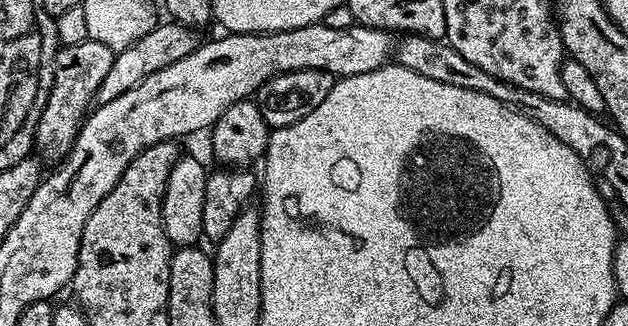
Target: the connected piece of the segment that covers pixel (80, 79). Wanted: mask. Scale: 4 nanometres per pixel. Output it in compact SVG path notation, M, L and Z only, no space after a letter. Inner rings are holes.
M92 40L57 48L54 79L50 95L46 99L46 107L38 119L34 142L35 152L44 153L45 162L48 160L60 163L67 158L77 135L80 134L80 126L93 108L98 87L102 87L102 79L106 79L106 74L110 72L113 56L110 47Z

